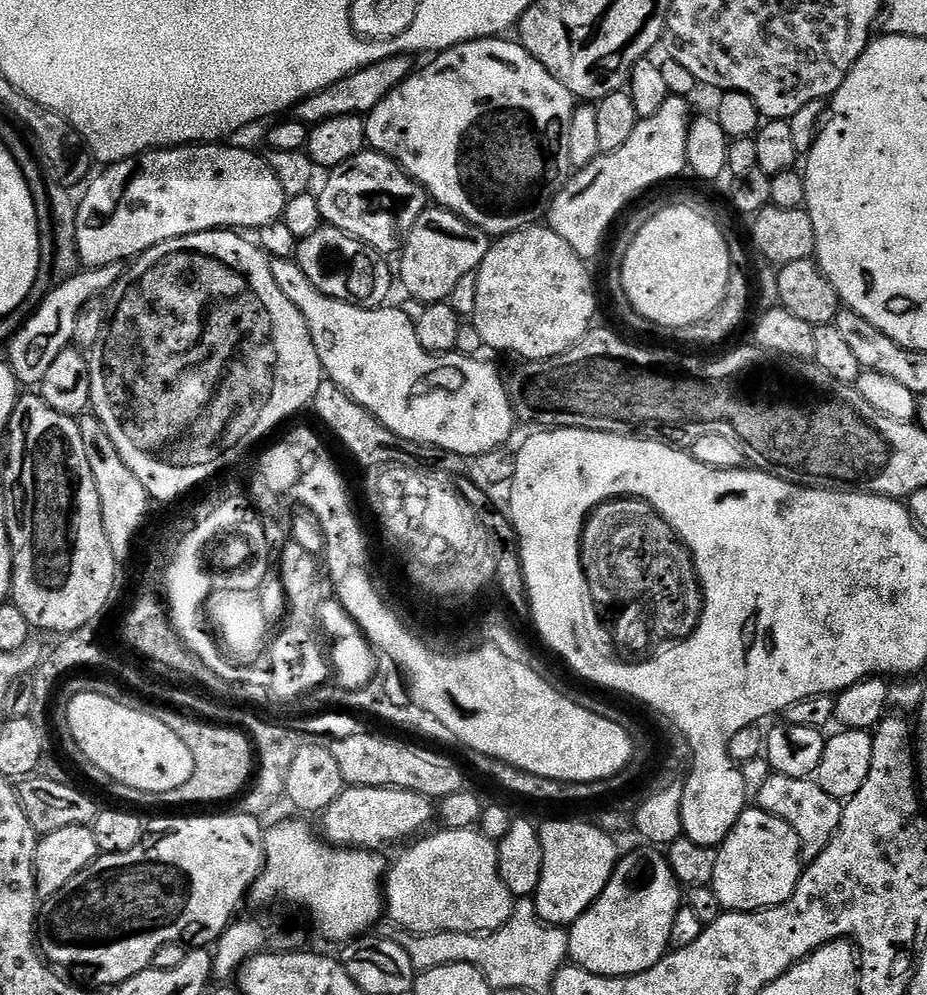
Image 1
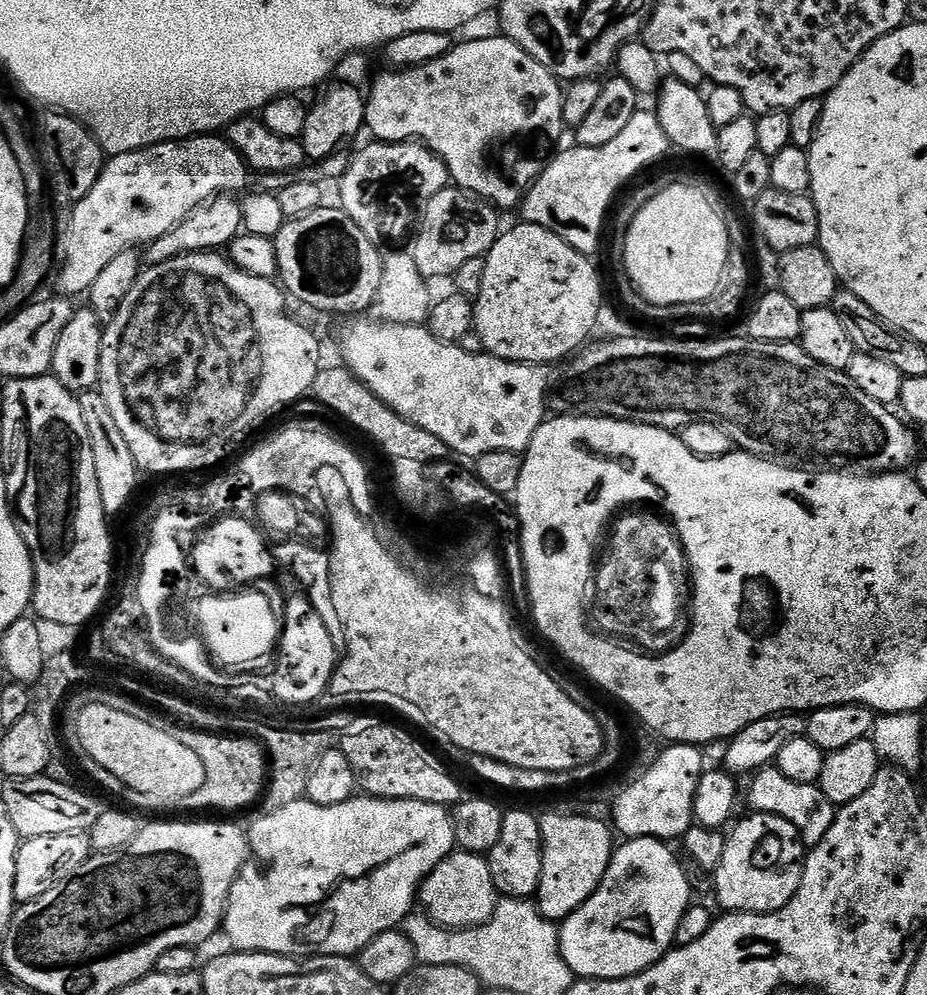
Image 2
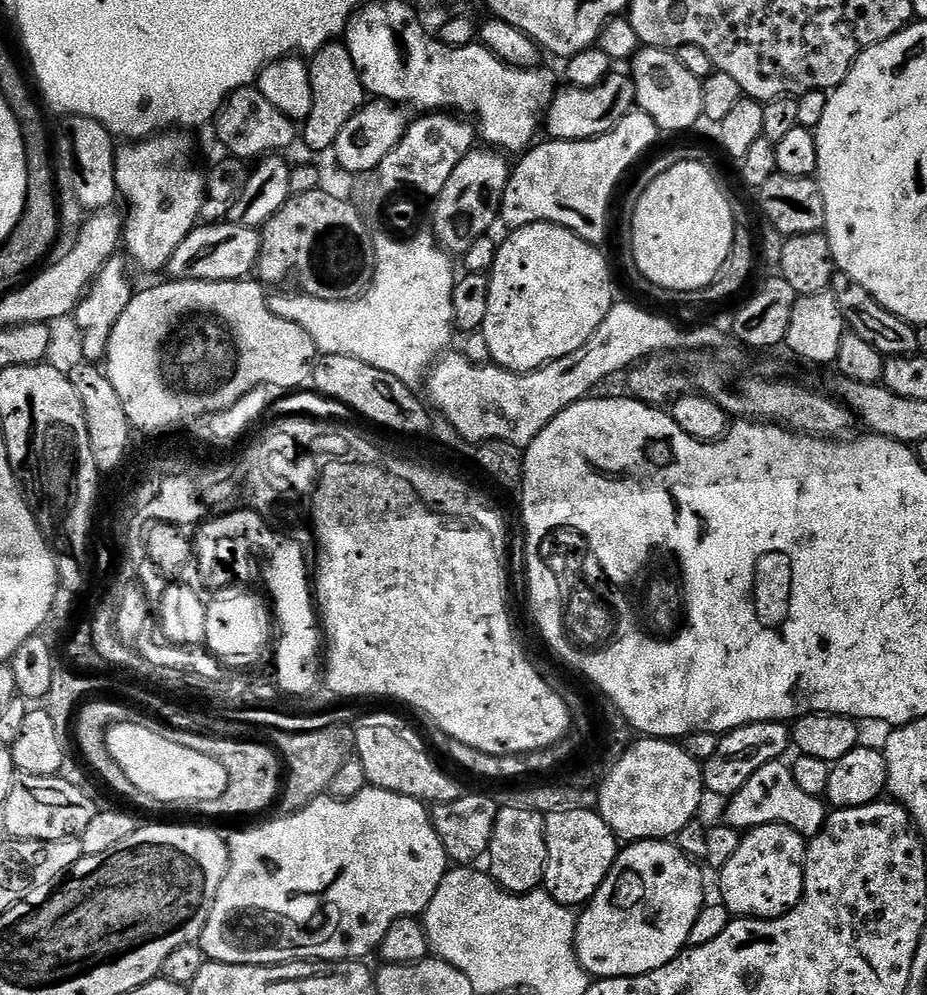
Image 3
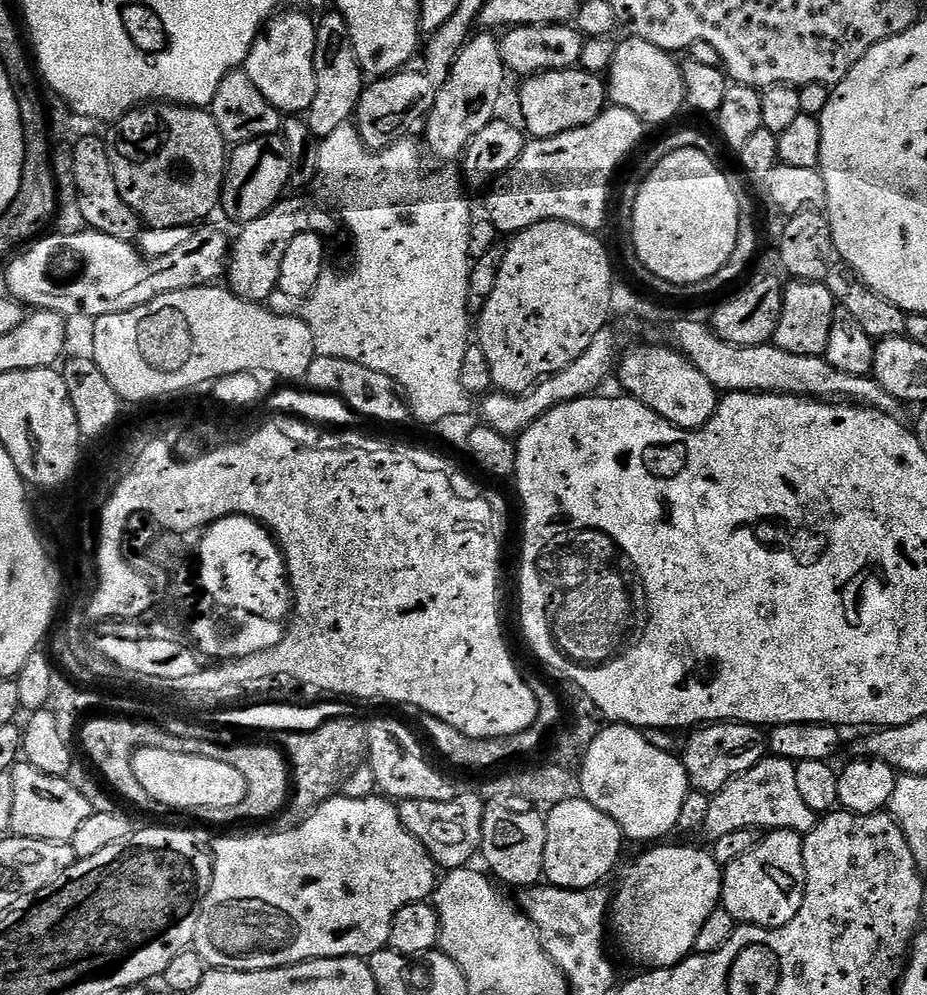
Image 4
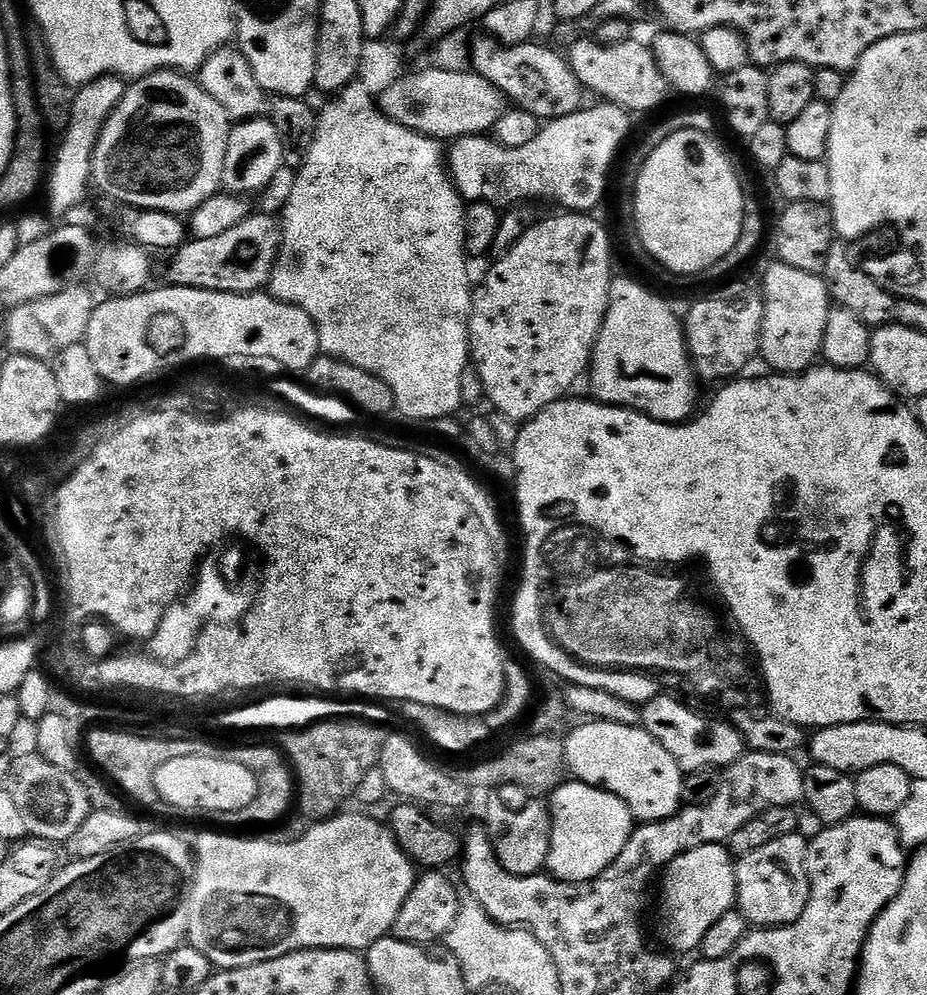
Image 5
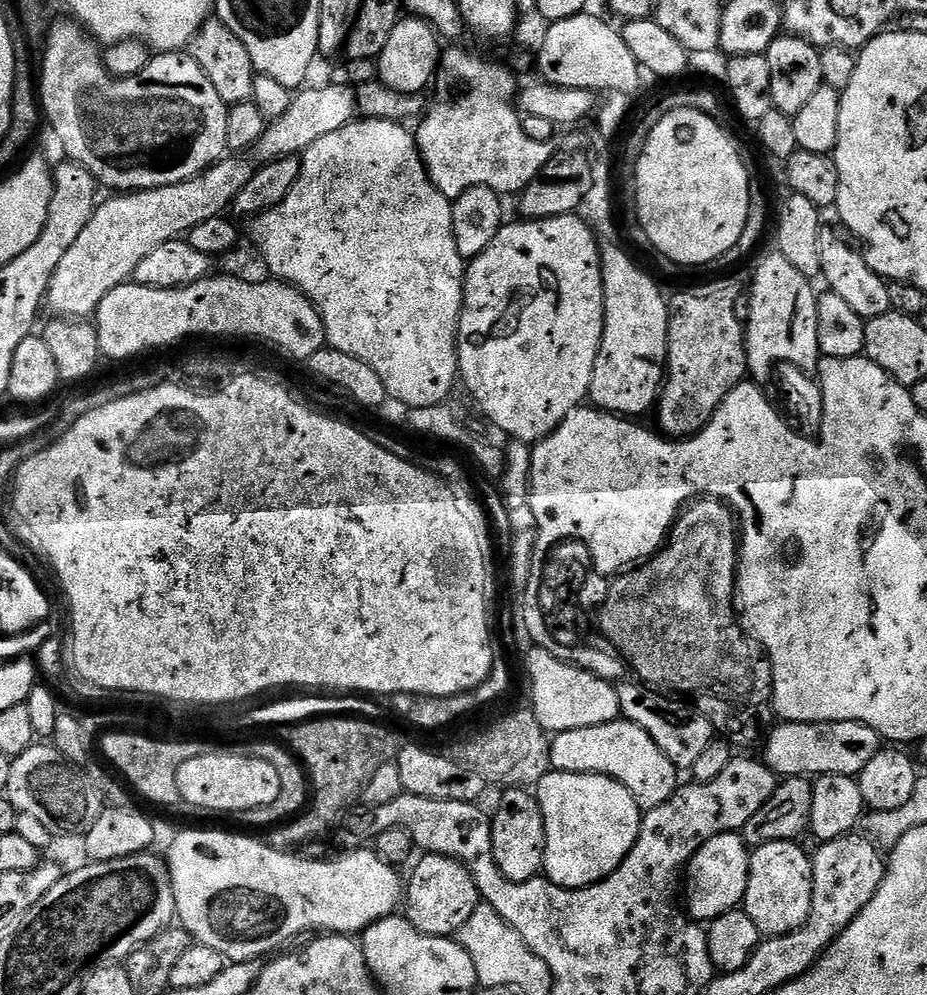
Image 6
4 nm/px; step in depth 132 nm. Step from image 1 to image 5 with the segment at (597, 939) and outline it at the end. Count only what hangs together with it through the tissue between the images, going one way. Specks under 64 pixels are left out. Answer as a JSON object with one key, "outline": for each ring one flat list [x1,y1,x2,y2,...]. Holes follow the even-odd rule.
{"outline":[[724,844,698,846,674,858,674,862,664,869,663,880,664,885,660,888,660,924,664,927,667,947,673,953,695,953,702,938,706,938,706,930,710,930,722,914,737,907,736,860]]}

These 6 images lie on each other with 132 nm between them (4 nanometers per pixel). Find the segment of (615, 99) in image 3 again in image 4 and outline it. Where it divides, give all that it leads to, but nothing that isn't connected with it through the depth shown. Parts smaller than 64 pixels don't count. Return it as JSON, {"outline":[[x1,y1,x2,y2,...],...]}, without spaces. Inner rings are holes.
{"outline":[[580,66,537,72,528,76,522,84,519,119,525,133,537,140,554,138,594,122,610,100,607,83,597,73,586,72]]}

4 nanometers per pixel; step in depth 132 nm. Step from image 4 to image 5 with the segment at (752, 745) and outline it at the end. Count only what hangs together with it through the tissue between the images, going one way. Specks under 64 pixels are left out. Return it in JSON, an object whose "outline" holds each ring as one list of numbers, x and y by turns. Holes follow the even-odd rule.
{"outline":[[657,694,650,702,646,702,640,708,640,724,653,736,658,742,662,742,662,746,666,746,666,750,670,753,670,758,674,758,674,762,678,762,678,766,685,774,689,772,701,772,707,768,713,770,723,770,731,766,734,762,738,762,738,758,744,755,746,745,742,734,738,734,738,730,732,727,731,723,720,720,711,720,708,716,699,716,692,708,687,708,680,700,675,700,672,696,664,696]]}

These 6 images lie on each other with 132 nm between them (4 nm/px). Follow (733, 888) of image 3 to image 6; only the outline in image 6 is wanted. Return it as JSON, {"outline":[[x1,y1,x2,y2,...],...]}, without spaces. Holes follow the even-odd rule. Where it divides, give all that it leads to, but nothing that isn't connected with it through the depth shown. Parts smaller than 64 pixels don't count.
{"outline":[[794,840,766,842,751,853,748,861,748,885,743,910,750,914,761,937,785,936,798,930,810,918,812,901,812,858]]}

